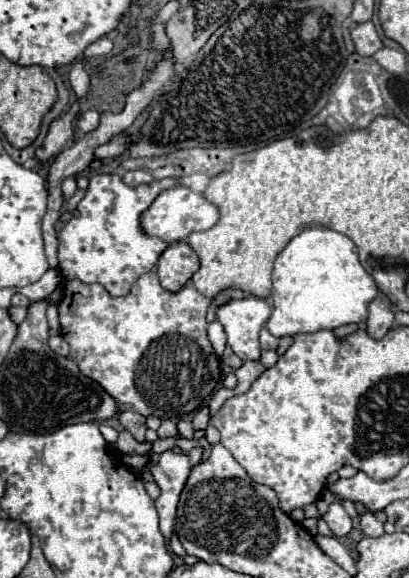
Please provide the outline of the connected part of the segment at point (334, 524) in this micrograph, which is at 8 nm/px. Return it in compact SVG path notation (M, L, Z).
M338 502L332 504L322 518L326 520L326 524L330 526L330 530L332 530L334 536L346 536L346 534L352 530L352 520L350 520L350 516L346 514L344 506L338 504Z

